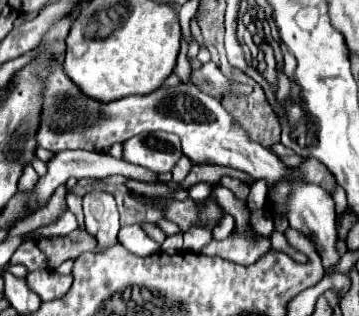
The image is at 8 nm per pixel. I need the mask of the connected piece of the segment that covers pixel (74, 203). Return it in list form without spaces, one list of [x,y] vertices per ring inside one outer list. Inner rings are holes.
[[[66,192],[65,199],[67,201],[67,206],[69,206],[69,210],[77,216],[79,230],[85,230],[85,224],[83,224],[83,210],[81,210],[81,198],[79,198],[79,196],[73,196],[71,192]]]

